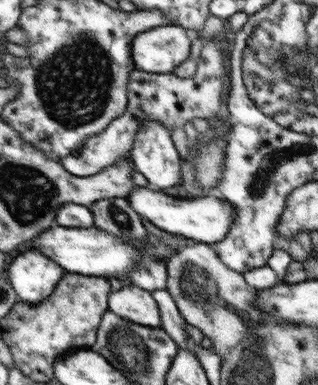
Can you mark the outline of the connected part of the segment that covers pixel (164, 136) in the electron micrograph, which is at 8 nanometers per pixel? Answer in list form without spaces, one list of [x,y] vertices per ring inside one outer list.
[[[150,117],[140,125],[134,142],[134,170],[148,180],[149,187],[160,191],[182,183],[182,161],[166,126]]]

